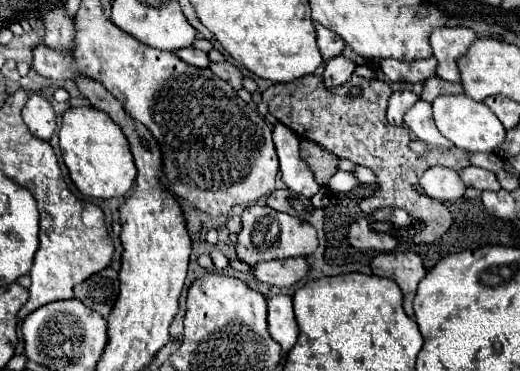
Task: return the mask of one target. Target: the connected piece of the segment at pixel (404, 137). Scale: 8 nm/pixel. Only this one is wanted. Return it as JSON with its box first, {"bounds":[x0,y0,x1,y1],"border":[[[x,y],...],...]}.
{"bounds":[262,75,468,209],"border":[[[304,75],[292,83],[276,83],[262,93],[262,101],[268,105],[270,113],[290,127],[298,137],[310,139],[330,151],[340,159],[350,159],[356,165],[370,167],[378,175],[380,191],[372,197],[372,207],[400,207],[404,209],[404,201],[412,199],[412,195],[420,195],[416,191],[418,179],[422,173],[434,165],[450,167],[460,171],[468,167],[468,151],[452,149],[432,149],[426,155],[414,153],[408,143],[410,135],[404,127],[390,127],[386,121],[386,105],[392,89],[386,81],[366,79],[352,75],[344,85],[330,91],[330,97],[320,97],[320,77]]]}

